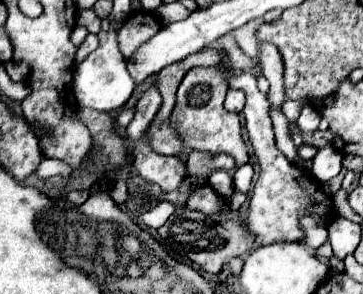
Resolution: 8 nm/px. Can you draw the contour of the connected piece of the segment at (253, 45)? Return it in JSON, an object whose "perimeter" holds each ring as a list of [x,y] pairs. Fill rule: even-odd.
{"perimeter":[[[252,19],[252,21],[248,21],[244,27],[238,27],[236,31],[232,31],[232,35],[234,35],[234,39],[238,41],[240,49],[242,49],[248,57],[252,57],[252,59],[256,59],[256,55],[258,55],[258,43],[256,43],[256,37],[254,37],[254,33],[256,33],[256,29],[258,29],[258,23],[260,23],[260,21]]]}

